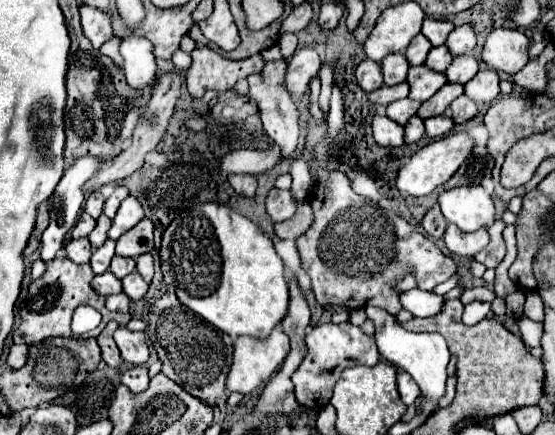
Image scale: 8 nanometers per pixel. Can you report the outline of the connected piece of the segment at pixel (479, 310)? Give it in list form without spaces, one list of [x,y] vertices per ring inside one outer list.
[[[473,301],[469,305],[465,305],[465,311],[463,311],[463,321],[467,325],[475,325],[479,323],[487,313],[491,311],[491,305],[489,303],[483,303],[483,301]]]

